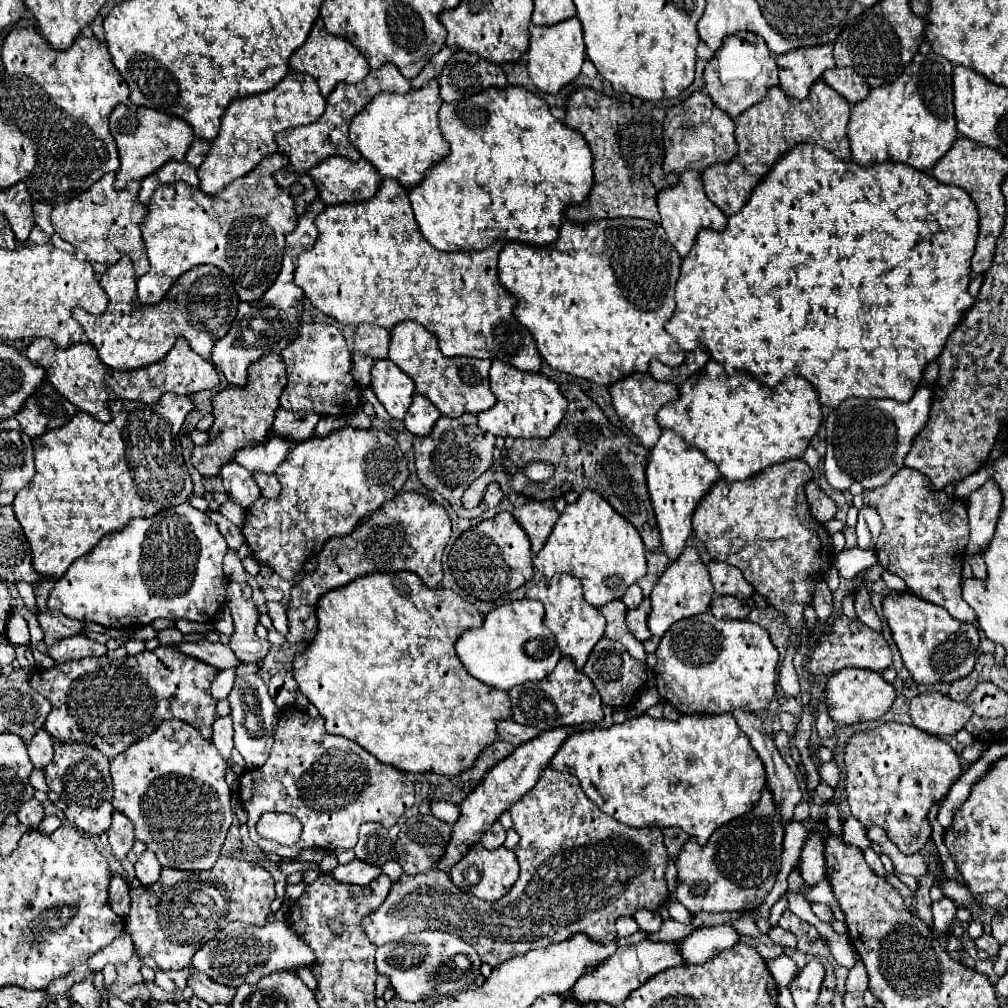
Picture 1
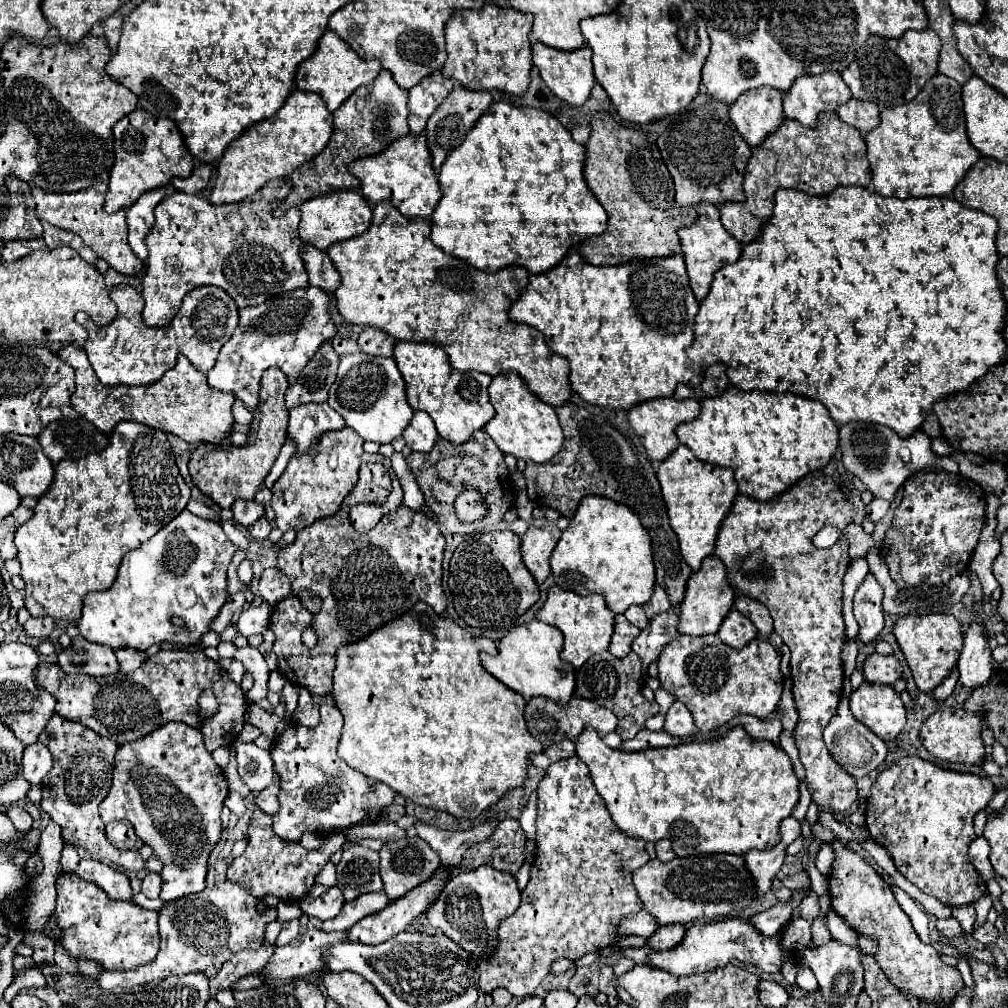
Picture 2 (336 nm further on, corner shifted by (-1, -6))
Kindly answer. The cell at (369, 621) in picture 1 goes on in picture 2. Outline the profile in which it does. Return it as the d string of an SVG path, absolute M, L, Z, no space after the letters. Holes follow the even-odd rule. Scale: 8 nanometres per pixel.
M418 601L406 615L392 619L390 623L386 623L386 627L378 627L378 631L372 631L370 635L366 635L366 639L338 647L334 685L332 685L334 705L344 715L344 727L342 727L342 739L338 743L338 755L350 767L362 771L366 777L370 777L374 781L386 783L390 789L394 789L408 801L414 801L422 807L448 811L450 815L456 815L456 817L478 817L484 809L494 805L508 789L520 787L526 779L528 755L538 753L544 747L526 729L526 723L524 723L526 701L522 699L522 695L514 695L514 691L510 691L508 687L502 687L502 683L498 683L496 679L490 679L490 675L486 675L486 669L480 663L480 657L478 657L480 651L496 651L494 641L480 637L480 647L476 647L476 641L478 639L470 631L466 631L452 619L440 617L438 613L432 611L430 605Z

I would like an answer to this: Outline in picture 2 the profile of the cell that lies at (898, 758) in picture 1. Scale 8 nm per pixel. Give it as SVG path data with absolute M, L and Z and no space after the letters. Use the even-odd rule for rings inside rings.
M906 755L886 767L874 781L870 797L866 801L866 827L870 831L870 837L892 855L896 869L920 891L936 897L950 907L968 905L986 893L984 879L976 873L968 859L968 845L972 839L976 839L972 819L980 809L988 805L994 791L994 783L986 777L942 769L930 761L920 759L918 755Z

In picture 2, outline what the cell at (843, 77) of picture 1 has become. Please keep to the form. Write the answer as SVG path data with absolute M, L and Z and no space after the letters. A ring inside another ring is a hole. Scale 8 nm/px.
M850 99L850 101L842 103L842 107L838 107L836 113L844 123L854 125L862 133L868 133L870 129L874 129L880 123L880 111L870 101Z

